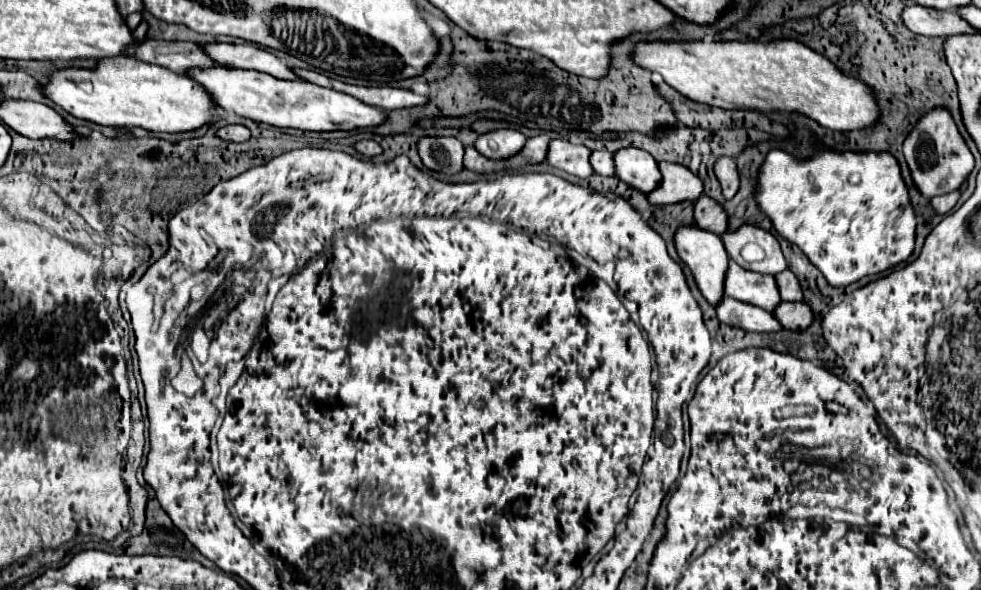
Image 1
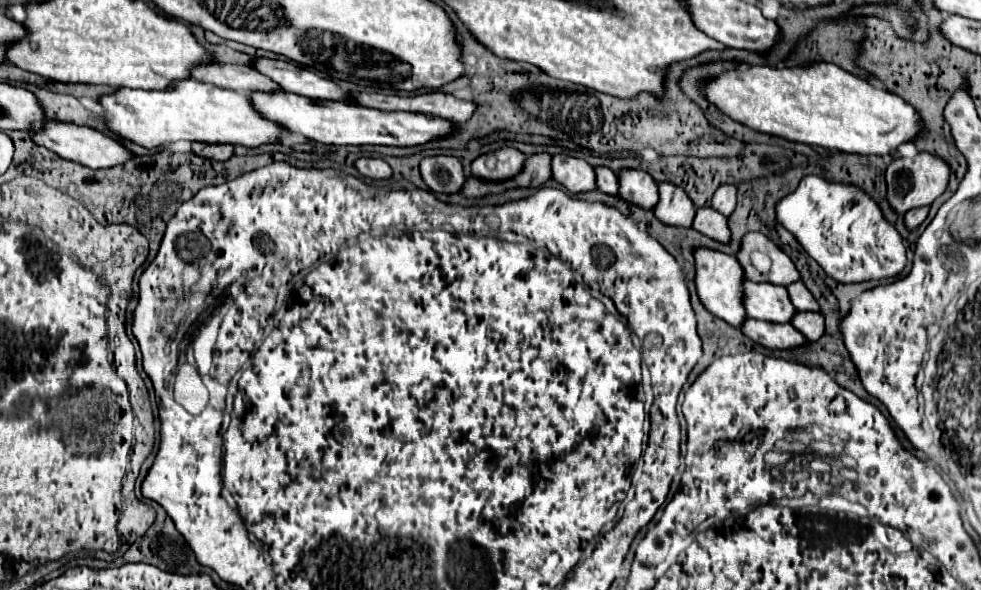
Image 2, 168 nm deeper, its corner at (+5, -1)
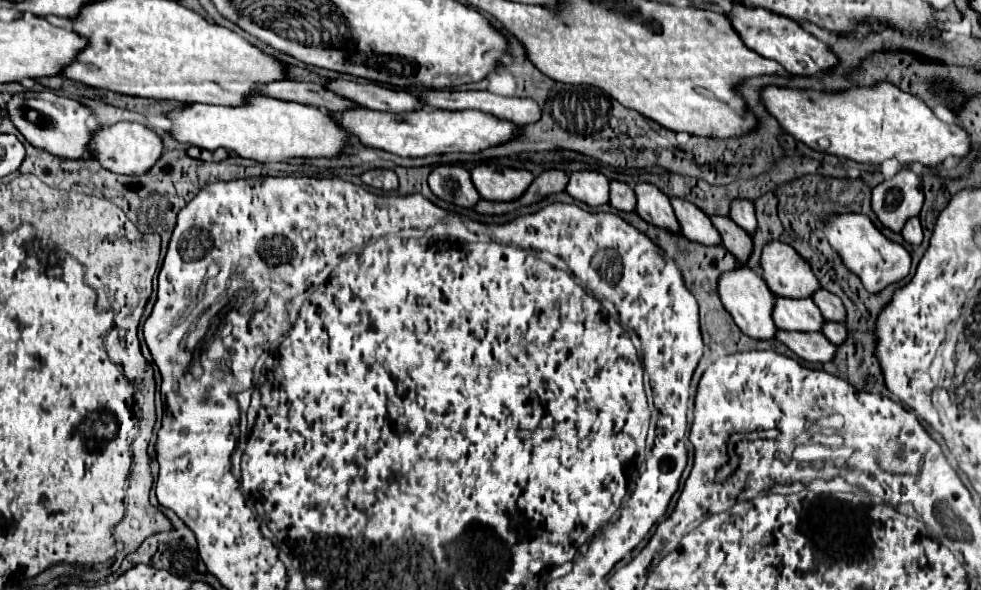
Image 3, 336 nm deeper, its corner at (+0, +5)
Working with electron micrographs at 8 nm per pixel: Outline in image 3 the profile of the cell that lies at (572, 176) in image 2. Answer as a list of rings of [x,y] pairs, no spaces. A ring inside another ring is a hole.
[[[574,172],[566,192],[588,206],[602,206],[610,202],[610,182],[600,172]]]

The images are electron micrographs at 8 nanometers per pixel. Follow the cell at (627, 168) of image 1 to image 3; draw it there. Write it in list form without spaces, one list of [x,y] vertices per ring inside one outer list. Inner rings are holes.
[[[638,184],[634,188],[638,204],[636,204],[636,214],[644,218],[648,224],[656,228],[664,228],[672,234],[682,236],[682,230],[678,226],[678,220],[674,216],[670,198],[666,198],[656,186],[650,184]]]

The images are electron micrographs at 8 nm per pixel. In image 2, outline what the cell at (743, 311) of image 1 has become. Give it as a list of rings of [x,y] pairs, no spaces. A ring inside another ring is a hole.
[[[745,318],[741,324],[741,332],[751,338],[753,342],[767,346],[767,348],[793,348],[807,342],[807,338],[791,328],[791,324],[769,324],[765,320]]]

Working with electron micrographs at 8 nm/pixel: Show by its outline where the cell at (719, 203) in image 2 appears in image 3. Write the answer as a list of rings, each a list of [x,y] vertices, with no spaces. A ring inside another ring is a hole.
[[[734,202],[734,210],[730,210],[730,218],[742,228],[746,230],[750,236],[756,234],[758,222],[756,222],[756,214],[754,214],[754,204],[752,202]]]

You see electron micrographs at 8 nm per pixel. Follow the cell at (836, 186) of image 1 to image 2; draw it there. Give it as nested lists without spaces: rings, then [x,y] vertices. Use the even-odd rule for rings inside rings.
[[[805,176],[797,190],[775,204],[775,214],[803,250],[841,284],[881,280],[905,268],[905,246],[901,234],[889,224],[875,202],[859,184],[829,182],[821,176]]]

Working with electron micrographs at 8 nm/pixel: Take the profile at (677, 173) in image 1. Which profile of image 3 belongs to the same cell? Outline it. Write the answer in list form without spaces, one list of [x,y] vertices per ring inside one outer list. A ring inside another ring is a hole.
[[[682,198],[670,200],[670,202],[672,202],[676,218],[682,226],[682,234],[690,242],[698,242],[698,244],[704,244],[704,246],[720,246],[722,244],[720,232],[714,228],[710,218],[702,210],[698,210],[690,202],[682,202]]]

